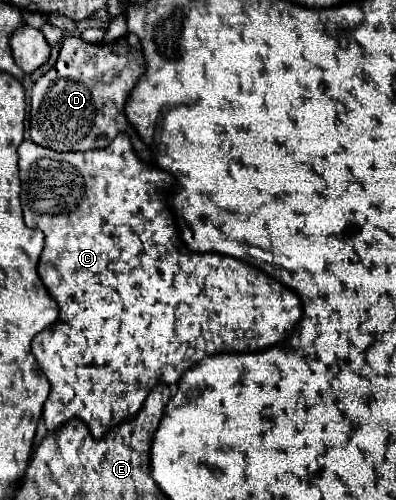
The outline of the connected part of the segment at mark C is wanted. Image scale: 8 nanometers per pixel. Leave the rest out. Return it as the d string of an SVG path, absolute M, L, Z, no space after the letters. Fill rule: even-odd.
M120 133L118 139L114 139L106 149L93 149L82 151L82 153L80 151L56 153L51 149L38 147L30 139L24 139L18 147L18 155L20 155L18 165L20 165L20 179L22 179L20 201L22 201L22 209L24 209L24 221L28 227L36 227L46 235L42 263L38 265L38 273L40 273L44 285L48 287L50 295L60 305L60 319L58 319L56 327L50 327L32 339L32 353L52 385L50 395L44 403L44 421L46 421L48 431L60 427L62 423L66 423L72 417L78 417L88 425L90 433L96 439L100 439L110 427L122 423L124 419L134 417L140 411L150 389L156 383L160 383L162 377L164 377L164 383L168 383L168 385L178 383L180 377L184 375L184 371L204 355L216 355L216 353L224 353L224 351L236 351L236 353L264 351L270 345L276 345L282 339L286 339L286 335L290 335L290 331L294 331L294 327L298 325L298 319L302 319L302 301L298 299L298 295L294 291L290 291L288 287L284 287L282 283L278 283L276 279L268 277L264 271L256 269L254 265L250 265L246 261L226 257L220 253L198 253L198 251L186 249L186 245L180 239L178 227L174 223L174 213L172 213L172 209L168 209L168 201L166 201L168 199L166 191L170 191L170 195L172 195L176 179L170 173L162 171L160 167L142 163L138 159L138 155L134 153L128 135ZM182 343L192 343L192 347L180 349Z

